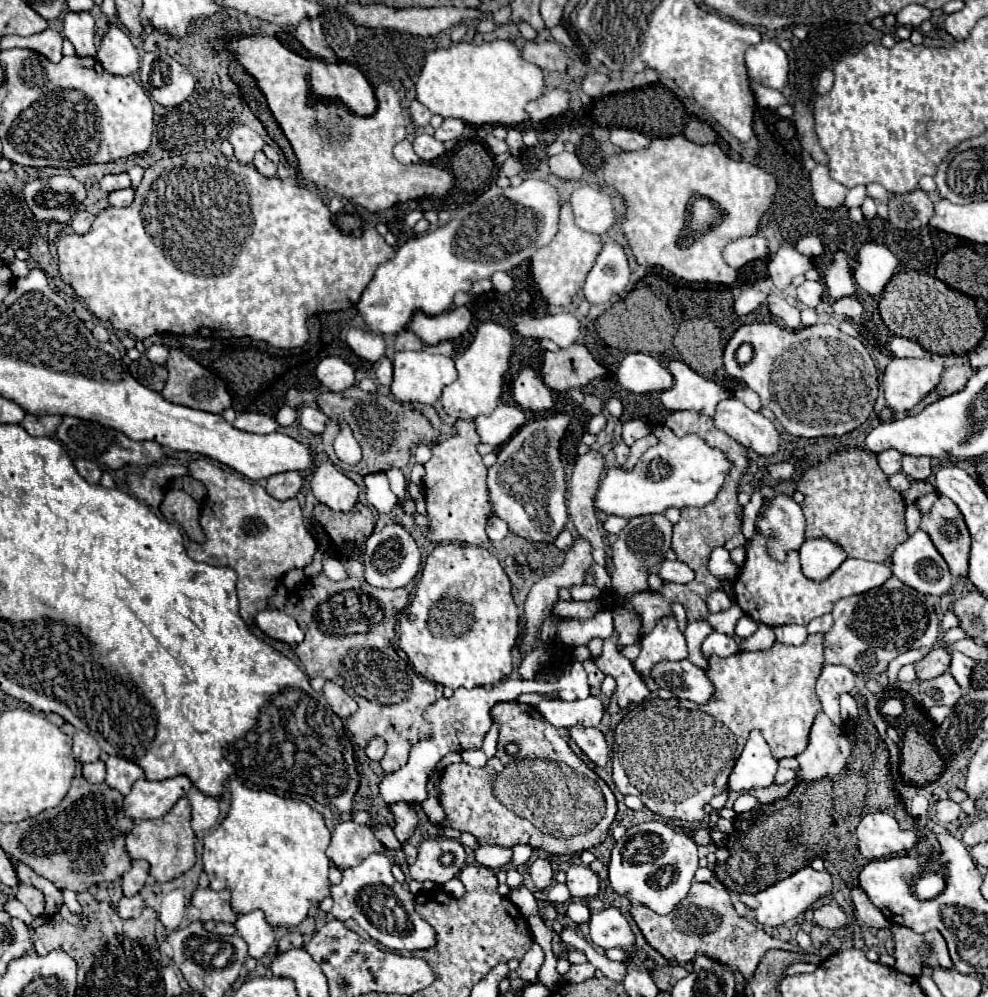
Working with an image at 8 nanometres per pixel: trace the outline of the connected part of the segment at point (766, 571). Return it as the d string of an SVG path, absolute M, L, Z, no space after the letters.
M755 530L753 538L747 542L745 562L739 570L739 576L733 582L733 590L735 590L739 608L749 618L753 618L757 624L767 624L771 628L777 628L777 626L785 626L785 624L793 622L793 624L805 626L813 618L829 614L837 600L877 588L891 576L891 570L885 564L847 558L827 580L823 580L823 582L809 580L801 572L797 550L789 550L787 560L781 564L775 558L771 558L765 540L767 540L767 536L763 536L761 532Z

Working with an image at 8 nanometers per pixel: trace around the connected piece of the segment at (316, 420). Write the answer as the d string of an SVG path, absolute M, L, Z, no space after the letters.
M307 406L301 410L301 426L311 434L321 434L327 428L329 420L331 418L325 412L321 412L317 406Z

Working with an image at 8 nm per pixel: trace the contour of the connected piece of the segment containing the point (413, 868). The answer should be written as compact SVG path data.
M435 838L419 844L419 856L409 866L409 874L417 882L449 882L465 864L465 850L459 840Z

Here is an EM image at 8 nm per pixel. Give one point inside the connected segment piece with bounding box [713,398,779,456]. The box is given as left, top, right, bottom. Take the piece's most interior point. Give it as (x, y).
(749, 428)

